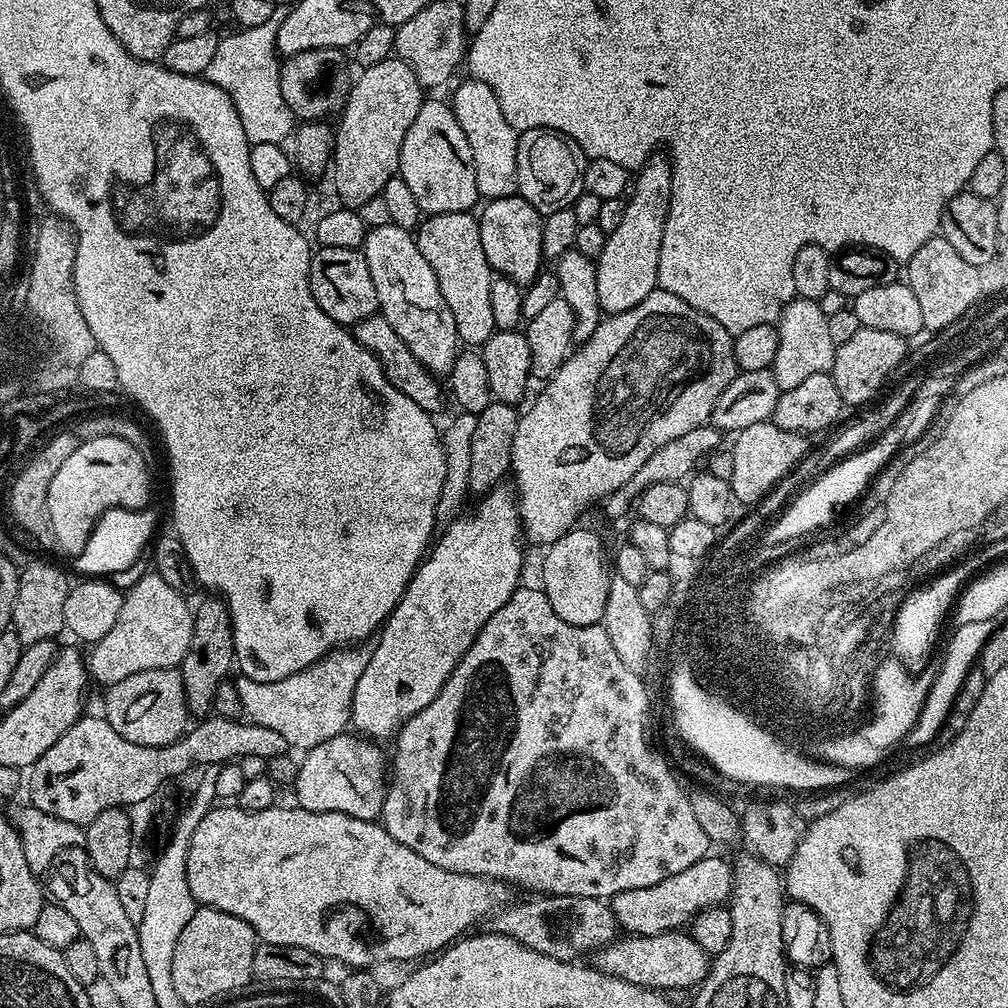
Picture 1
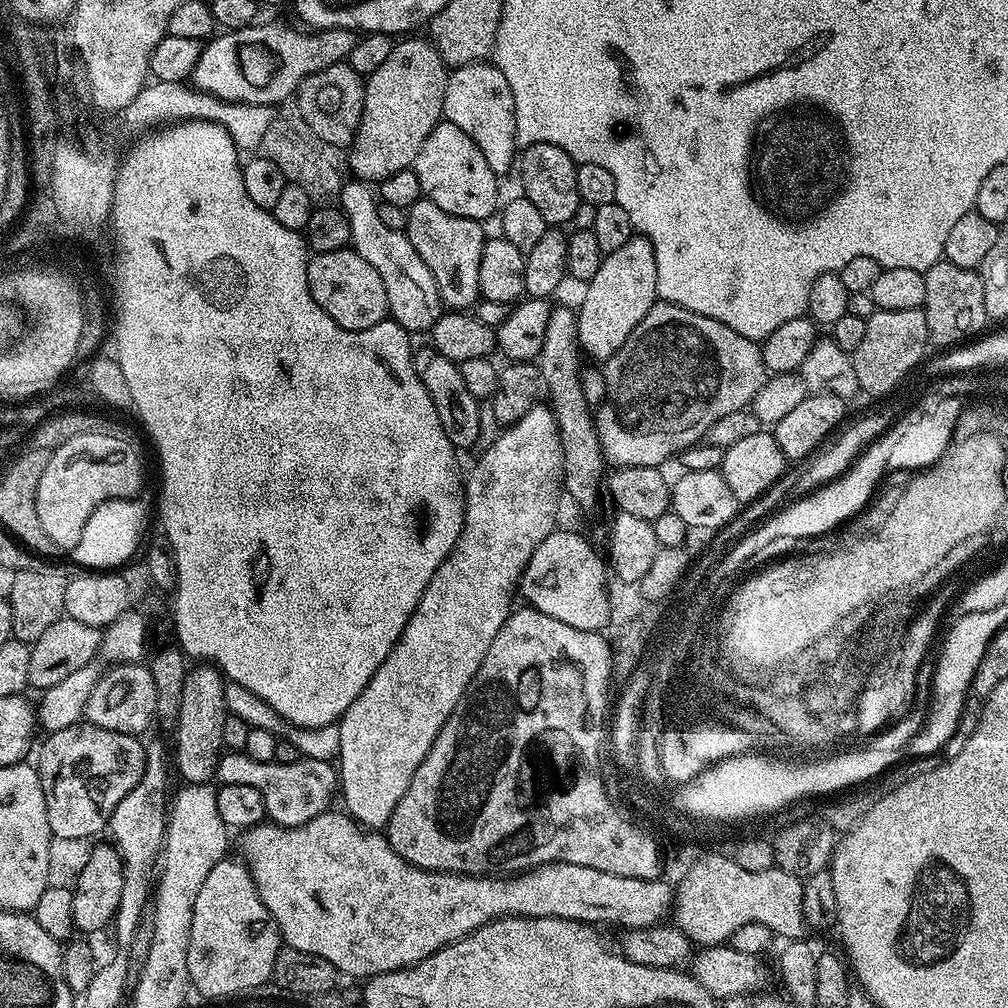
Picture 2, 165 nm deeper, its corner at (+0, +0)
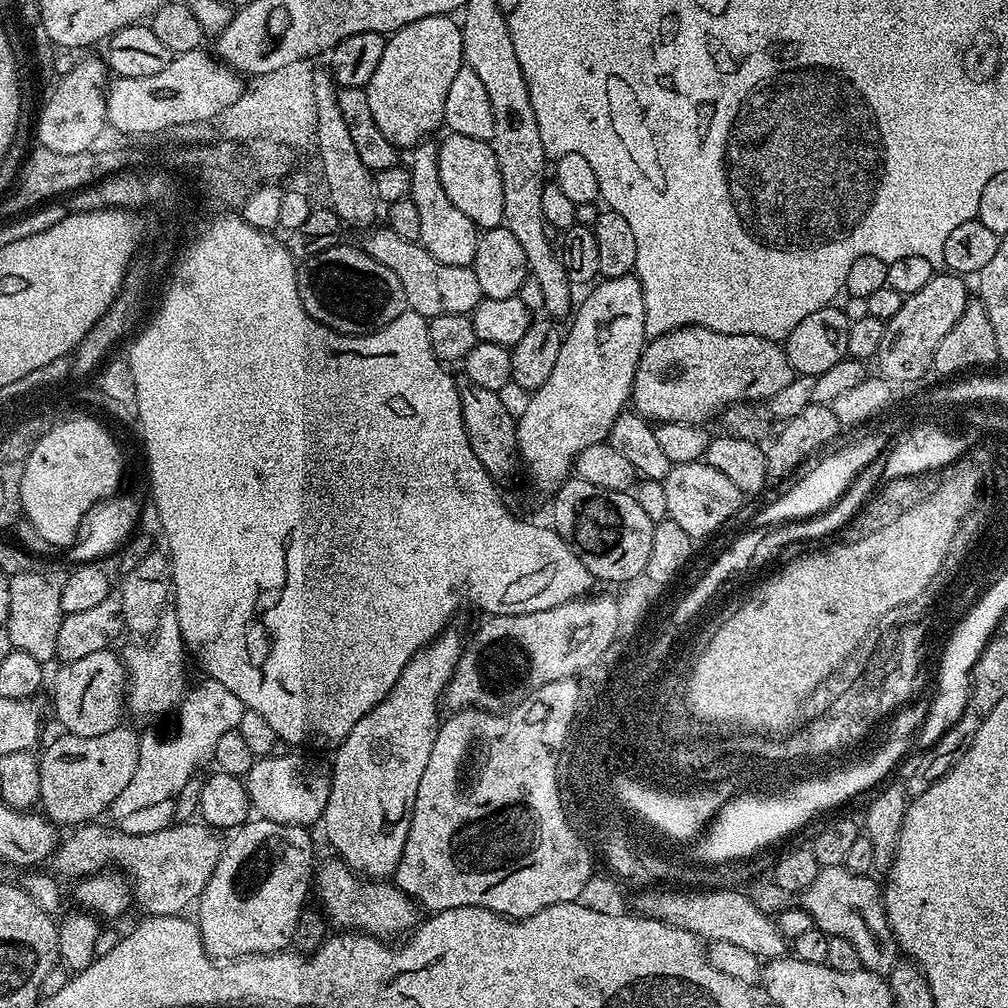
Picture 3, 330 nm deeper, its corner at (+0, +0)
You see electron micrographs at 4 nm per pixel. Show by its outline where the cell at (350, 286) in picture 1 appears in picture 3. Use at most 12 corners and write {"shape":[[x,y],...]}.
{"shape":[[347,242],[303,257],[304,309],[336,332],[406,310],[402,282]]}

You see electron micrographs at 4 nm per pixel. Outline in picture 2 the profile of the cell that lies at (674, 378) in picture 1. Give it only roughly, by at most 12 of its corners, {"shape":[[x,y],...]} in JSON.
{"shape":[[657,302],[603,365],[605,461],[660,468],[764,385],[757,341]]}

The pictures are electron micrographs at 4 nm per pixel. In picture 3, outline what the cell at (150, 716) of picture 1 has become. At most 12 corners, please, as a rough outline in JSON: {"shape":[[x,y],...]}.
{"shape":[[98,650],[63,665],[52,700],[65,733],[121,727],[126,664]]}

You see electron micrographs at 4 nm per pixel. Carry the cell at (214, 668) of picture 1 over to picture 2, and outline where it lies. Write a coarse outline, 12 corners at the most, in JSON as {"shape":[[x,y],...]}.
{"shape":[[191,667],[182,686],[174,768],[208,784],[222,755],[223,673]]}

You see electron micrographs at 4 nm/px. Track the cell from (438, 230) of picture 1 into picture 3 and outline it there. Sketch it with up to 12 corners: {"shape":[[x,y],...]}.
{"shape":[[417,144],[408,199],[418,243],[446,266],[471,265],[478,229],[442,190],[438,147]]}

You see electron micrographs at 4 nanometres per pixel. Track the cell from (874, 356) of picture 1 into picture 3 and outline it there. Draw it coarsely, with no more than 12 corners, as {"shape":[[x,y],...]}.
{"shape":[[933,274],[886,321],[875,363],[889,382],[929,375],[970,299]]}

